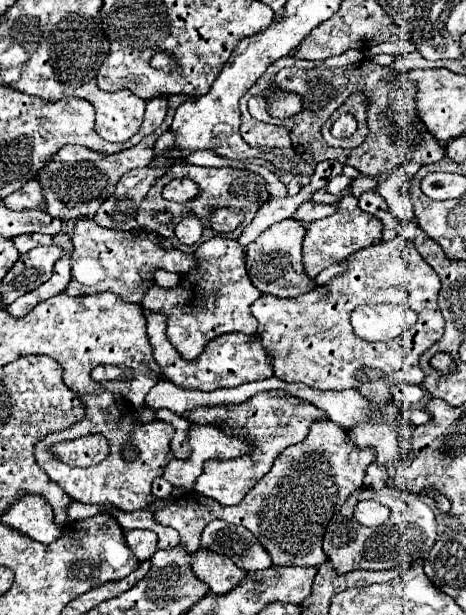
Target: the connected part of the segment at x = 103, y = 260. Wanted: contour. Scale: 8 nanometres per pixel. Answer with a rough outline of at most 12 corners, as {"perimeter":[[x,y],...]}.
{"perimeter":[[75,224],[69,296],[139,304],[155,270],[197,258],[149,230]]}

